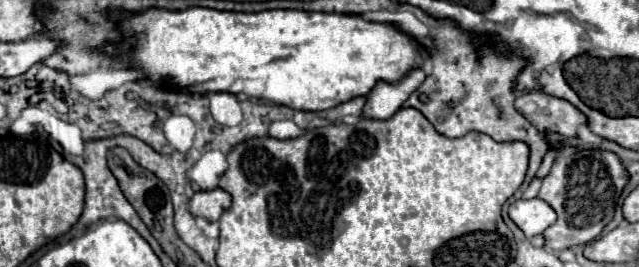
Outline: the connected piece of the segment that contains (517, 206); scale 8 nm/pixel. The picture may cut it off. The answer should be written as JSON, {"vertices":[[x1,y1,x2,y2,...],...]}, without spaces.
{"vertices":[[517,199,509,205,509,217,515,225,531,239,533,235,543,233,549,225,555,223,557,215,549,203,543,199]]}

